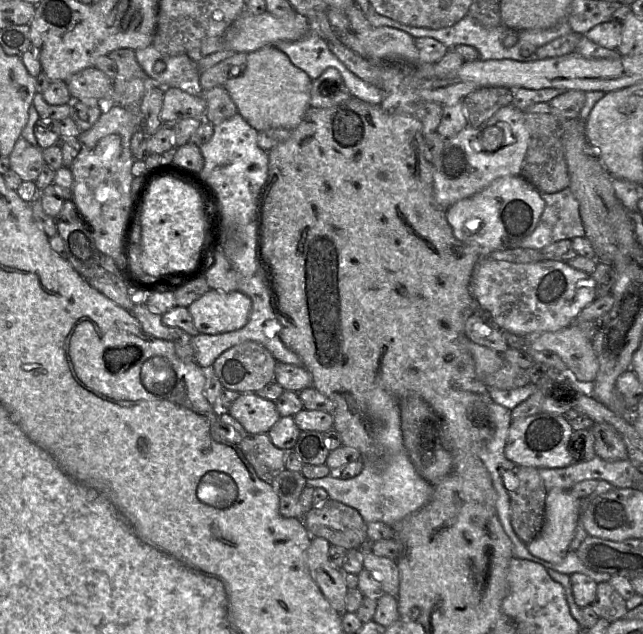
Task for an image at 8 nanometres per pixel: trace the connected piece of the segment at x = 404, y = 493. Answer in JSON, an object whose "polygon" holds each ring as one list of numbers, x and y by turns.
{"polygon":[[375,388,368,397,367,415,377,448,384,457,383,467,366,460,362,472,353,478,342,479,331,473,323,478,307,479,307,486,325,489,330,499,356,509,366,523,381,521,392,527,425,506,433,495,434,486,417,473,409,458,403,442,399,399,382,388]]}

